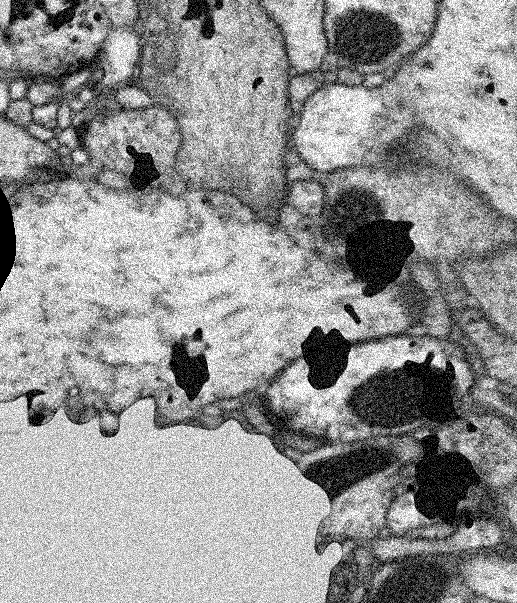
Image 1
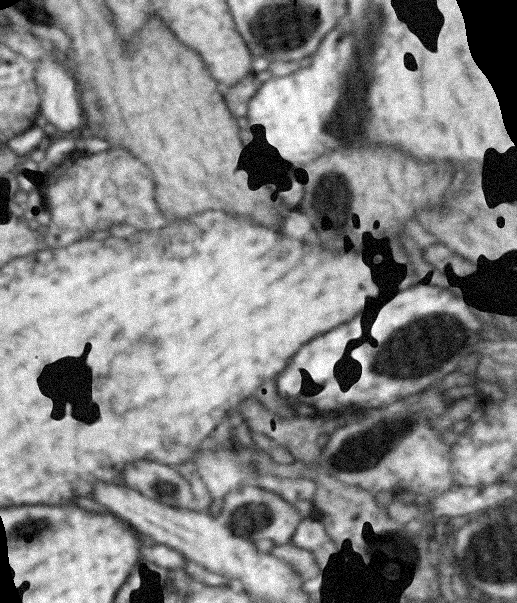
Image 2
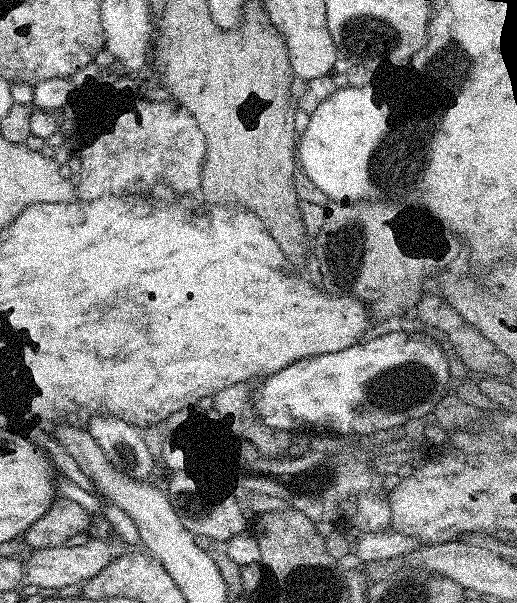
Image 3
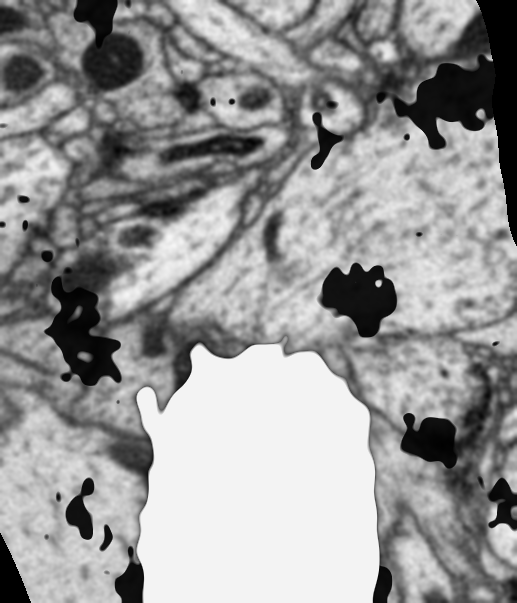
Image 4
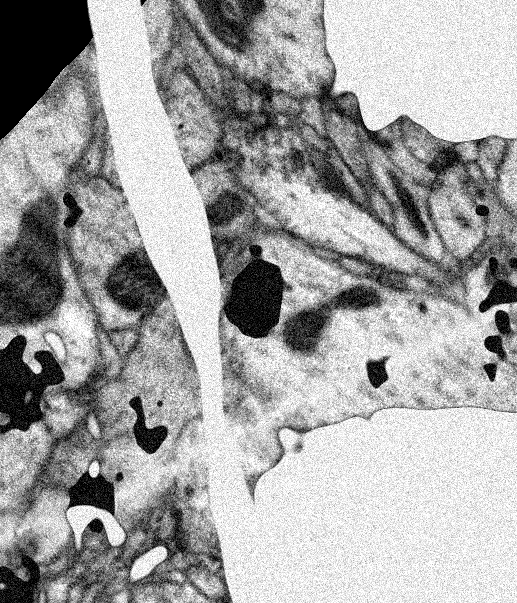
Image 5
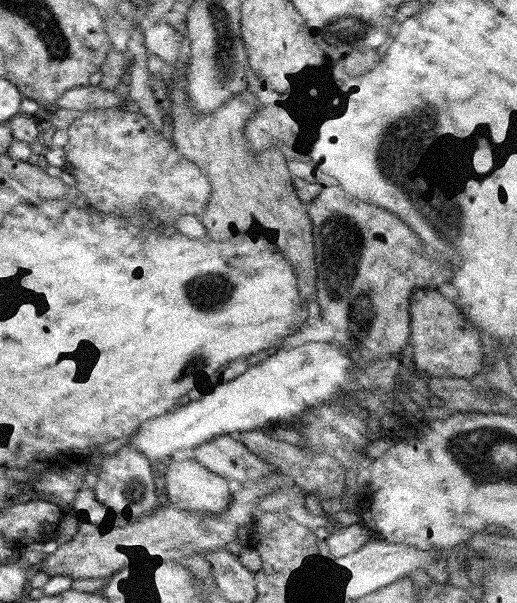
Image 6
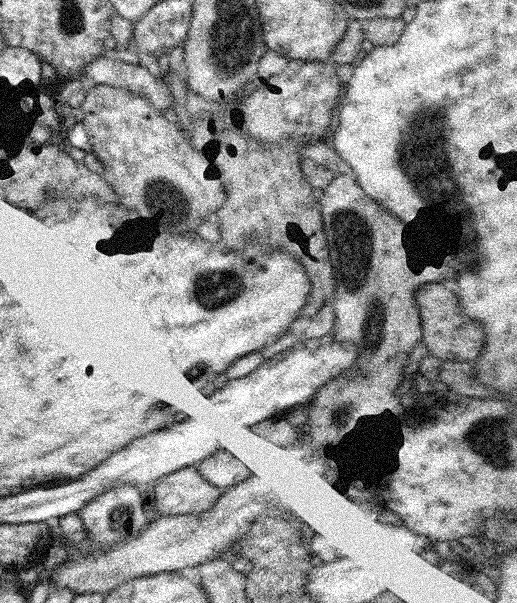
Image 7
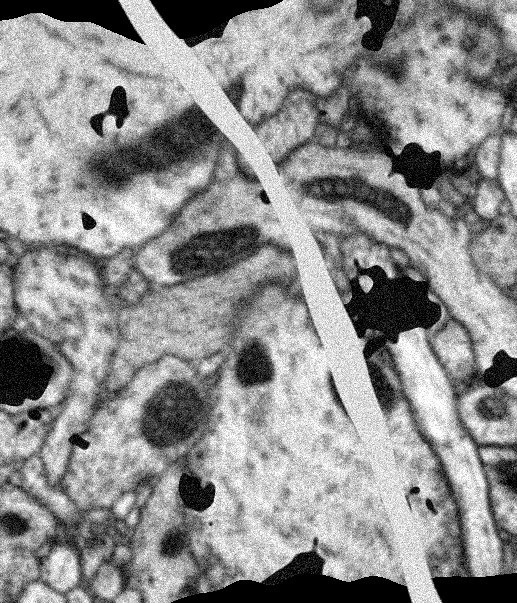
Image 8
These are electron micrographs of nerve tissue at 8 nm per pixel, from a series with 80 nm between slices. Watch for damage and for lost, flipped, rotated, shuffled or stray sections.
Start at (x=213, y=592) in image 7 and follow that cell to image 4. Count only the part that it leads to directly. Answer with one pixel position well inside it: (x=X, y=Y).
(x=194, y=47)

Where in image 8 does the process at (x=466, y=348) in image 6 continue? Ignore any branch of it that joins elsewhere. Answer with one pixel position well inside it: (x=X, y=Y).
(x=295, y=125)

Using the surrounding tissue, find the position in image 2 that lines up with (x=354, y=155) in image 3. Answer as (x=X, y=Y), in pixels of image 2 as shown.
(x=307, y=125)

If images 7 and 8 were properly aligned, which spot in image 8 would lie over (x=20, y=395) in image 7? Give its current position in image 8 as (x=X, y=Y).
(x=319, y=516)

